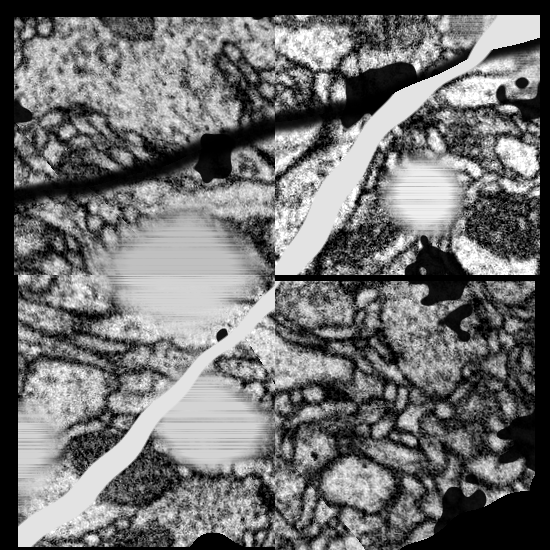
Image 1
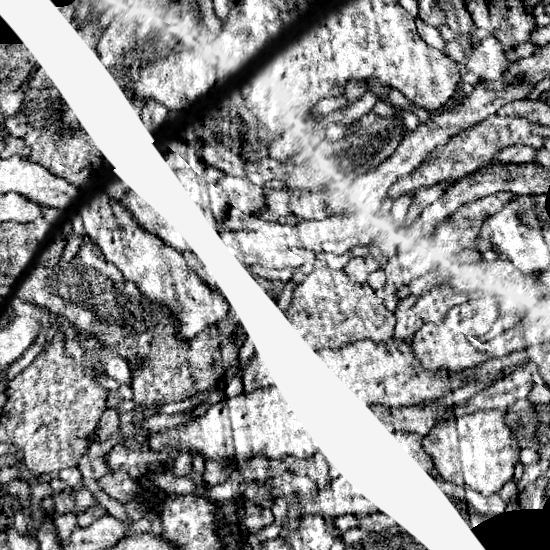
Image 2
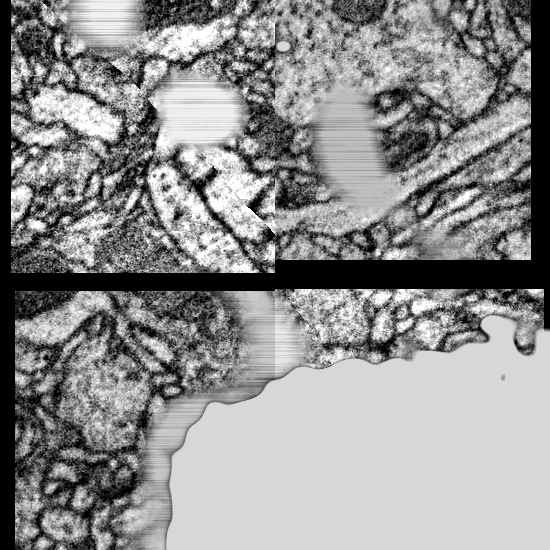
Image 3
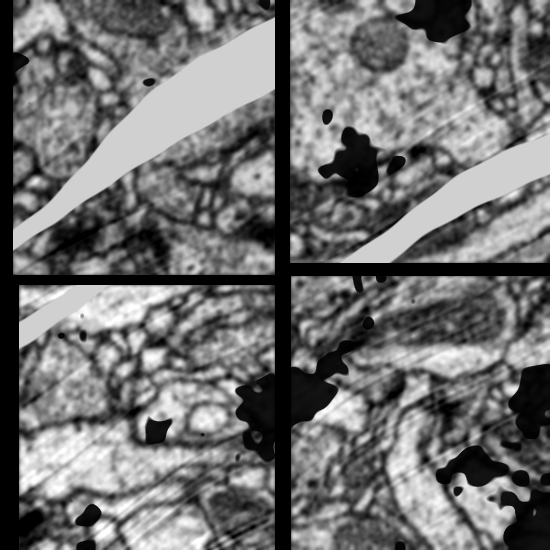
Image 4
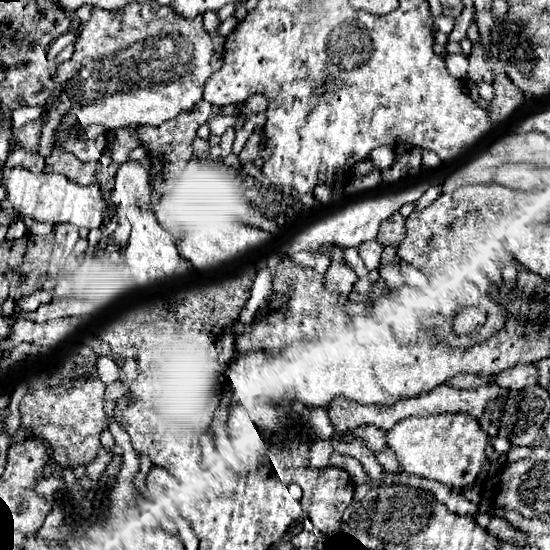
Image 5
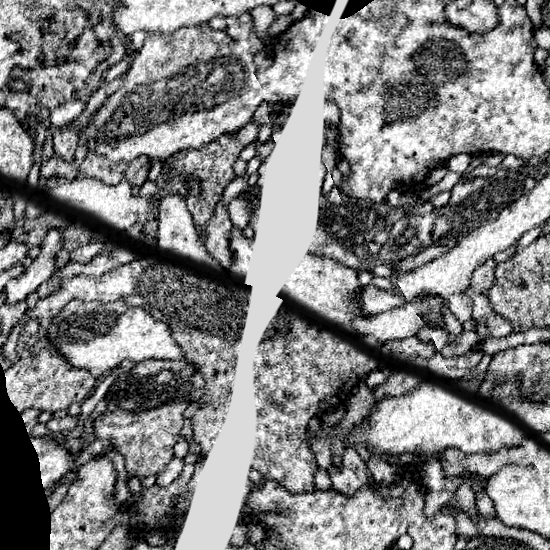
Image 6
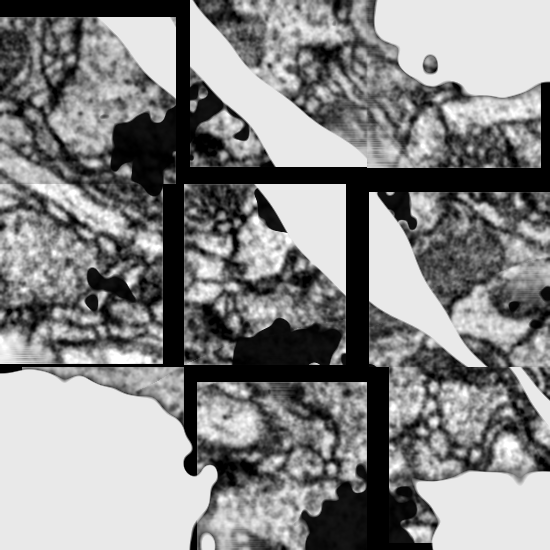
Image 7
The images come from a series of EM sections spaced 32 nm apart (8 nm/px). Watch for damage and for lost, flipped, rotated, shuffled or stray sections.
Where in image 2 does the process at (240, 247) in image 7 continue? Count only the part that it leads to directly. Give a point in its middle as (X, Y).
(189, 182)

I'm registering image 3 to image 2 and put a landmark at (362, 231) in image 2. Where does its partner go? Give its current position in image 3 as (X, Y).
(361, 218)

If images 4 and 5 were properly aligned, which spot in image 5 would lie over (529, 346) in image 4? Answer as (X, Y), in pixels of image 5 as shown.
(227, 78)

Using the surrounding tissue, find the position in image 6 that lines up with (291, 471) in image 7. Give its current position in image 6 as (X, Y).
(359, 478)

